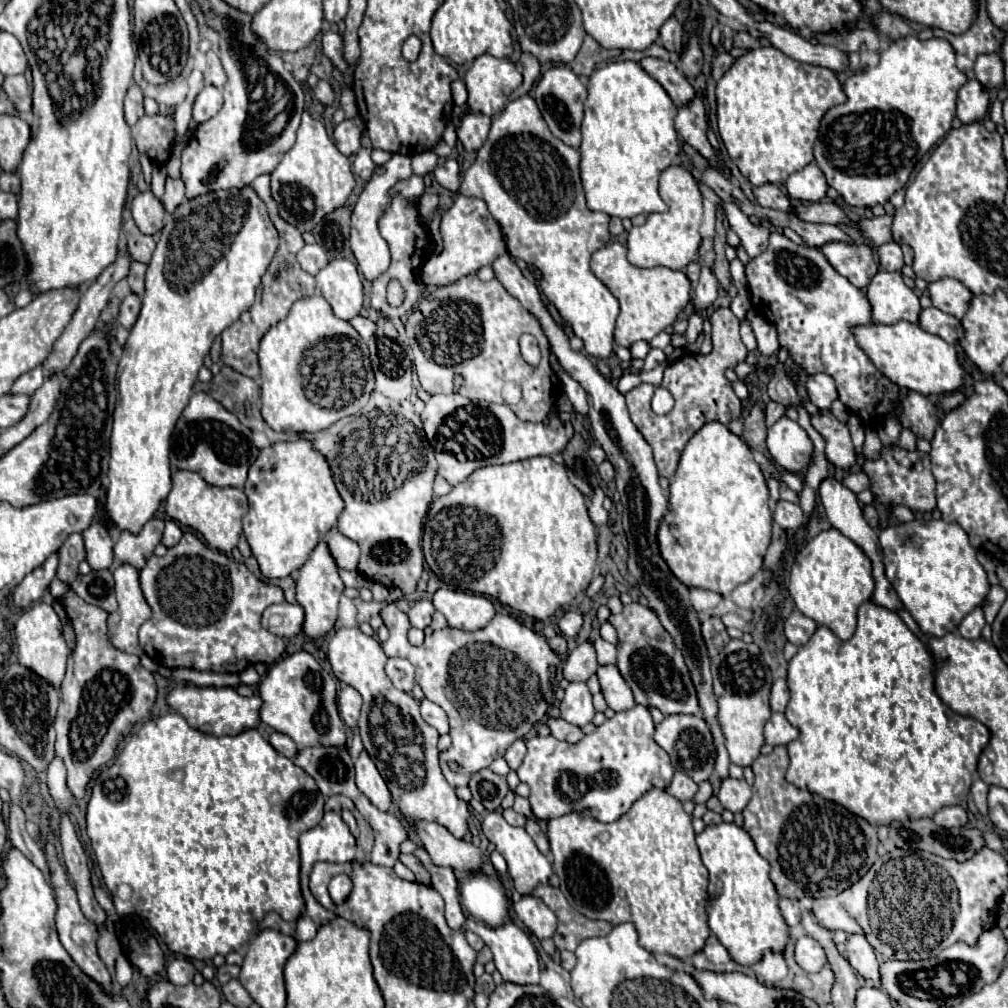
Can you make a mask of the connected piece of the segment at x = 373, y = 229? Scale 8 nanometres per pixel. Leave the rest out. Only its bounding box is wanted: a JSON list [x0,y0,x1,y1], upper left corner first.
[351,154,413,280]

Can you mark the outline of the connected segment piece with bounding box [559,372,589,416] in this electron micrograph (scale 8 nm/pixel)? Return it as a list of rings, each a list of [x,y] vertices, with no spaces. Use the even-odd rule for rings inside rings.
[[[561,372],[559,378],[561,378],[561,382],[563,382],[563,390],[565,390],[565,394],[569,396],[575,412],[579,412],[579,414],[585,416],[585,414],[589,412],[589,406],[587,406],[587,400],[585,400],[583,388],[581,388],[579,384],[575,384],[575,380],[571,380],[571,376],[567,376],[565,372]]]

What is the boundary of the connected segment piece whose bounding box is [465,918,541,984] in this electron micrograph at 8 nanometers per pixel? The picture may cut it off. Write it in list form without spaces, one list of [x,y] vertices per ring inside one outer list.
[[[467,918],[465,922],[465,930],[475,932],[477,936],[481,936],[481,940],[491,948],[493,952],[493,962],[497,966],[497,970],[501,972],[505,982],[513,982],[513,984],[539,984],[539,974],[541,974],[541,966],[539,966],[539,956],[537,950],[531,942],[531,938],[513,922],[505,922],[499,928],[491,928],[479,920]]]

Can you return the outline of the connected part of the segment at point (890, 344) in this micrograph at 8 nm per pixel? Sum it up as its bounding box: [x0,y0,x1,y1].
[853,320,965,396]

